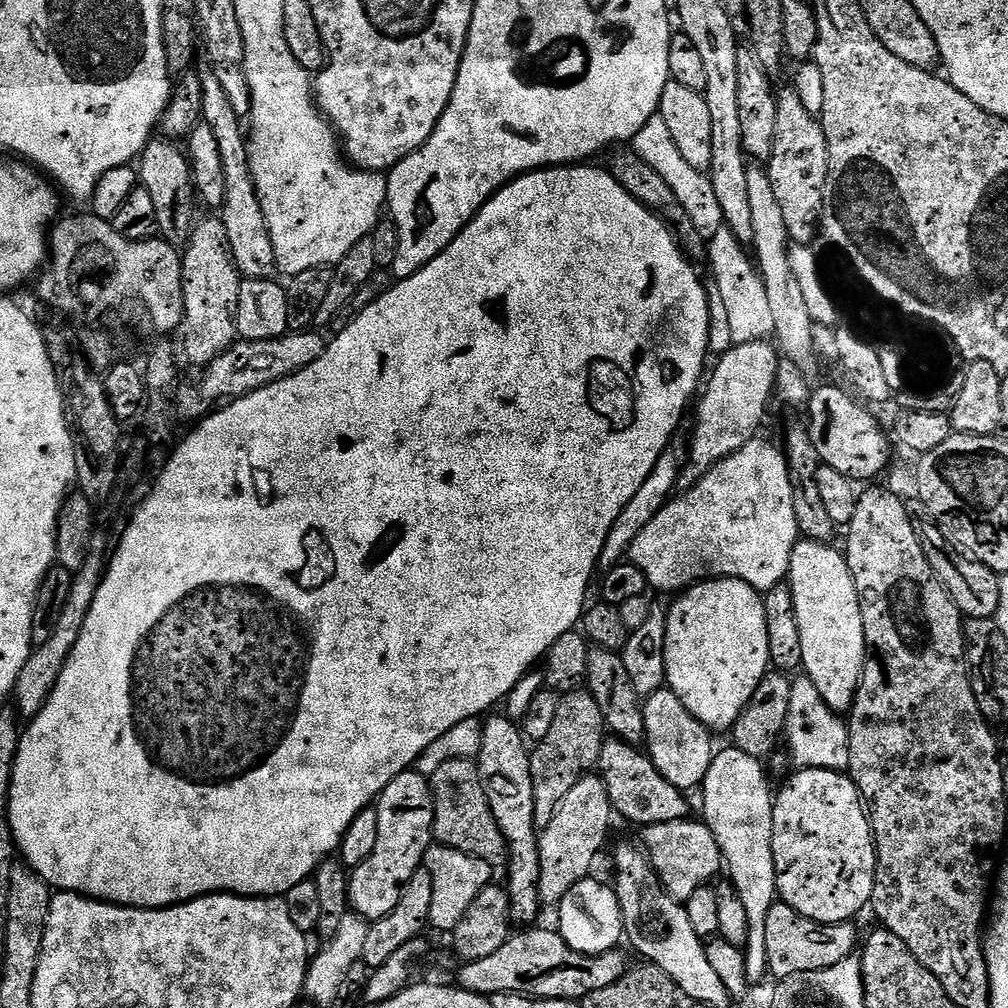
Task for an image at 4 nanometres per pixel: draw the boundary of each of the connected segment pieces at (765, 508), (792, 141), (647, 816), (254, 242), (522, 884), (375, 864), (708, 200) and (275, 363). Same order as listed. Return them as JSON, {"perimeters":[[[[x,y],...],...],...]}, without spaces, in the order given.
{"perimeters":[[[[763,438],[746,442],[742,450],[715,464],[693,488],[681,491],[668,501],[646,530],[628,547],[627,559],[646,574],[649,589],[679,594],[702,580],[734,578],[763,594],[785,583],[788,567],[802,533],[794,514],[794,494],[783,451]]],[[[791,86],[779,89],[776,105],[778,126],[774,126],[774,154],[766,162],[766,171],[786,221],[789,241],[794,244],[812,244],[822,224],[824,195],[828,181],[828,147],[824,125],[814,114],[810,114],[810,110],[806,110],[806,106],[802,106],[802,98],[798,98],[798,94]]],[[[619,738],[605,739],[600,751],[598,775],[604,780],[606,794],[610,794],[612,811],[632,824],[647,826],[689,819],[688,800],[681,789],[670,786],[654,766],[654,762],[637,745]]],[[[210,70],[200,72],[202,82],[202,122],[210,126],[214,138],[218,142],[218,154],[222,158],[222,175],[226,177],[226,198],[224,205],[218,210],[222,226],[226,226],[226,235],[230,241],[230,250],[234,254],[234,262],[238,266],[241,277],[250,280],[269,279],[277,271],[276,259],[274,258],[274,242],[270,242],[270,226],[266,226],[266,214],[262,214],[262,202],[256,193],[254,178],[248,161],[248,137],[245,125],[238,114],[234,114],[234,106],[226,99],[218,78]]],[[[504,714],[496,715],[489,715],[483,721],[482,750],[475,759],[476,769],[480,775],[482,790],[486,790],[486,802],[490,802],[492,817],[506,845],[506,869],[508,868],[506,887],[510,900],[509,917],[513,925],[532,926],[539,921],[536,919],[540,916],[542,905],[540,903],[540,841],[534,820],[534,783],[531,782],[530,748],[525,741],[521,725],[517,721],[509,720]]],[[[415,770],[398,774],[398,778],[394,778],[386,790],[382,790],[374,807],[378,814],[378,843],[370,858],[351,869],[348,877],[348,907],[369,922],[386,918],[386,914],[398,906],[398,898],[402,898],[402,886],[406,886],[414,870],[423,865],[426,850],[434,843],[431,779]]],[[[660,115],[652,116],[650,122],[646,122],[642,130],[638,130],[638,134],[630,142],[630,147],[636,151],[638,158],[642,158],[642,162],[654,166],[654,170],[662,174],[666,186],[674,190],[674,198],[682,202],[682,210],[690,214],[690,222],[698,226],[698,230],[705,238],[710,238],[725,225],[722,218],[722,206],[718,206],[718,197],[714,194],[711,175],[694,170],[694,166],[690,166],[686,158],[682,158],[678,145],[674,143],[674,138],[670,135],[670,130]]],[[[316,330],[289,331],[287,336],[281,336],[278,340],[262,342],[237,339],[232,347],[227,348],[218,358],[214,358],[214,362],[207,364],[203,369],[204,377],[193,388],[181,387],[175,393],[176,400],[180,403],[180,412],[186,419],[192,420],[191,422],[199,421],[221,402],[250,394],[274,383],[275,380],[283,380],[285,376],[310,366],[310,362],[318,362],[318,358],[322,358],[324,353],[325,343],[325,337],[320,337]]]]}

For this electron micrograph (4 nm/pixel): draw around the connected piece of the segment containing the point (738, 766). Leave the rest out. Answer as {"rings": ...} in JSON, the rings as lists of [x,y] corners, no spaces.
{"rings":[[[727,747],[713,755],[710,769],[701,784],[702,820],[718,842],[729,883],[735,886],[735,892],[745,907],[750,927],[744,947],[747,976],[749,983],[756,984],[768,974],[766,919],[778,898],[773,852],[774,794],[760,760],[738,747]]]}

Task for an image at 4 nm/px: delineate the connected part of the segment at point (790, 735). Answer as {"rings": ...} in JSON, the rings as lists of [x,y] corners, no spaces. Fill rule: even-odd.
{"rings":[[[803,674],[797,675],[792,680],[786,744],[787,740],[786,756],[793,769],[821,768],[847,773],[850,766],[847,723],[834,710],[830,710],[830,706],[826,706],[822,694],[818,694],[818,686],[814,686],[812,679]]]}

